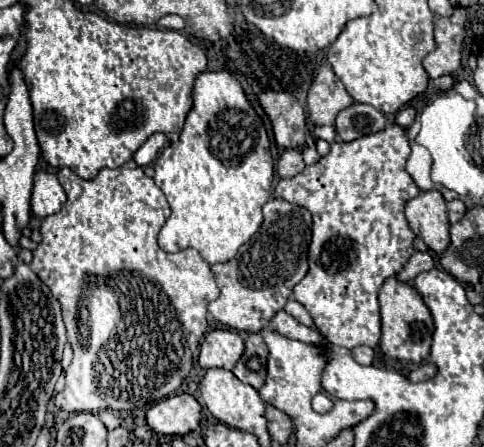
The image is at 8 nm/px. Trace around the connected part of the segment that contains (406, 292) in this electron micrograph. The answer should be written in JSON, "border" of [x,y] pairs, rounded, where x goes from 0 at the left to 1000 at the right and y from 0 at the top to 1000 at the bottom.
{"border":[[[808,617],[795,626],[795,635],[783,649],[783,680],[787,680],[787,725],[791,725],[791,752],[787,752],[787,787],[800,801],[812,805],[841,805],[870,814],[886,801],[890,779],[890,752],[895,752],[895,707],[890,694],[878,685],[870,658],[841,631],[820,626],[820,617]]]}

